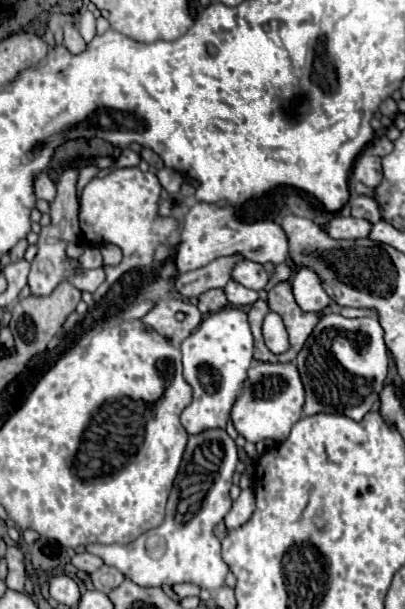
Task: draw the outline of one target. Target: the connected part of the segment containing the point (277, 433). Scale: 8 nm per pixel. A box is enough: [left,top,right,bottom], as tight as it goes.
[232,363,304,443]

